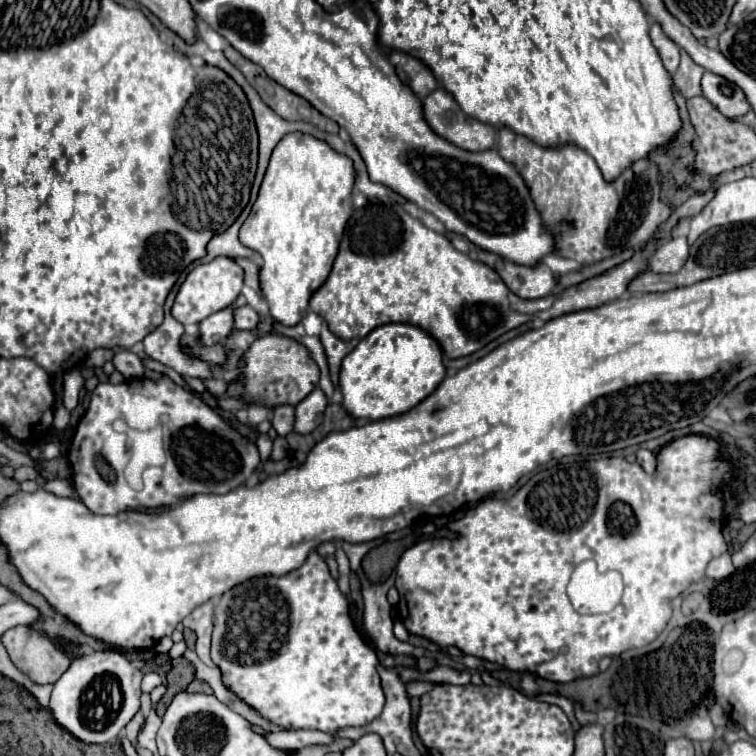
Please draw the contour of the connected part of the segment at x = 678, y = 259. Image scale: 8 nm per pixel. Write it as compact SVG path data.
M677 235L671 241L657 245L657 249L647 259L653 273L677 273L689 257L689 245L685 235Z

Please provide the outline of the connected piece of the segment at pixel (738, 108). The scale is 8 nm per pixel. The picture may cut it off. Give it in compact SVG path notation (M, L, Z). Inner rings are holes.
M707 71L701 79L703 95L729 119L741 119L751 111L751 105L741 87L733 85L721 75Z

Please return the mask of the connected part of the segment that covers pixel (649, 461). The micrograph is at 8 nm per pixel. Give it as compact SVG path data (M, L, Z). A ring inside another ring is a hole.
M639 449L639 451L637 451L637 463L639 463L649 475L653 475L653 473L657 471L657 457L655 457L655 453L651 453L651 451L647 451L647 449Z

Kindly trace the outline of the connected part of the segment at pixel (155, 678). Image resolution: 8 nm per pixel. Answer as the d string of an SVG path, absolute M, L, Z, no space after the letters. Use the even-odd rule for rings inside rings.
M147 673L147 675L143 675L143 681L141 681L141 691L143 693L149 693L151 689L155 689L157 685L161 685L161 675L157 675L157 673Z

